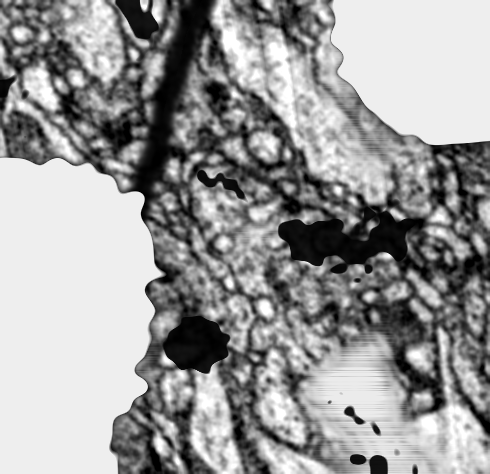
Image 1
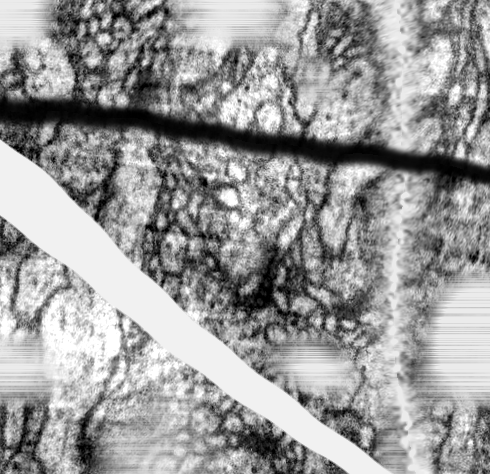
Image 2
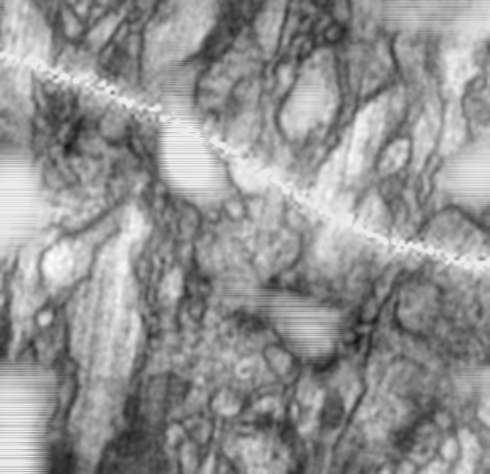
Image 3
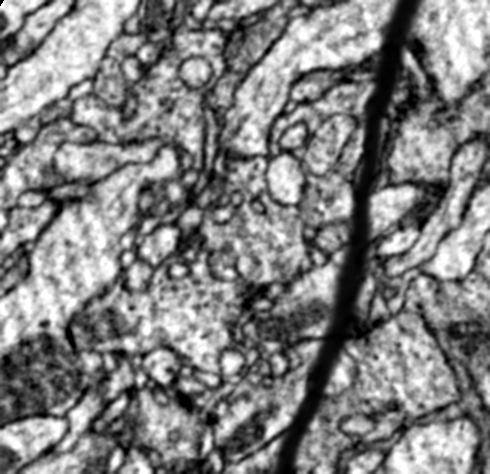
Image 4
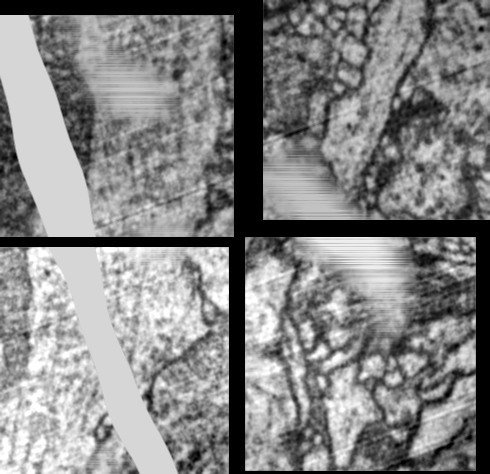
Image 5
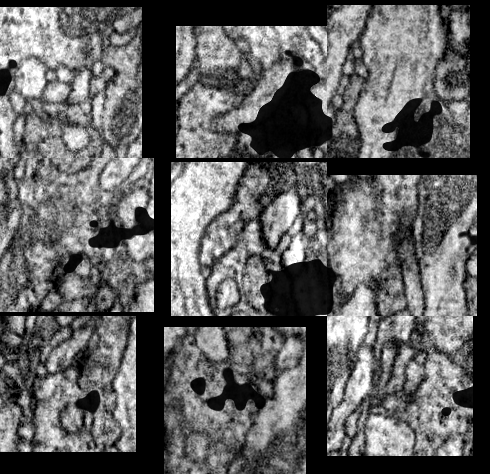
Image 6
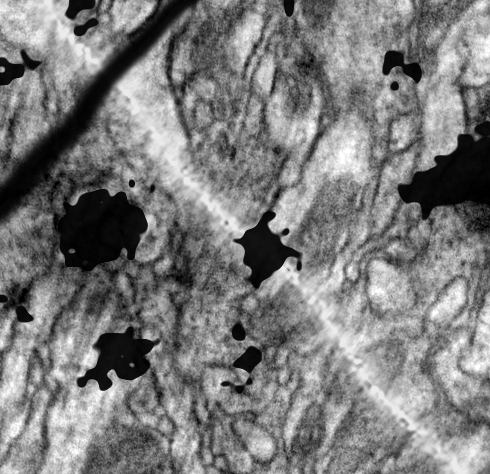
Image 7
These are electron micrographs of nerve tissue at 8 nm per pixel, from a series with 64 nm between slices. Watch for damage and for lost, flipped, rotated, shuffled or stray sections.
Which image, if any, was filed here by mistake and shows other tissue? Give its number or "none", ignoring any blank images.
5

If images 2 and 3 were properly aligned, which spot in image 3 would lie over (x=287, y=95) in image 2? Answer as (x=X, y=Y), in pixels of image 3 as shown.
(x=271, y=64)

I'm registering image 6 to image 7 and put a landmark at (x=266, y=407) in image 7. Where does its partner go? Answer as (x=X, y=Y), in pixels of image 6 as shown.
(x=80, y=95)

